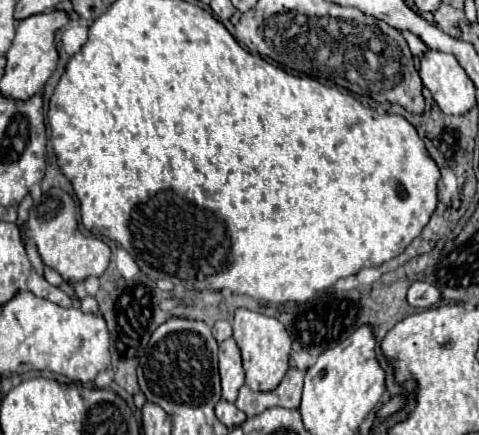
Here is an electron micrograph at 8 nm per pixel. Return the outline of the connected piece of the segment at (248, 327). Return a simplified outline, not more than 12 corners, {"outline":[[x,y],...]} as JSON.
{"outline":[[237,308],[233,338],[247,386],[273,390],[291,338],[277,318]]}

